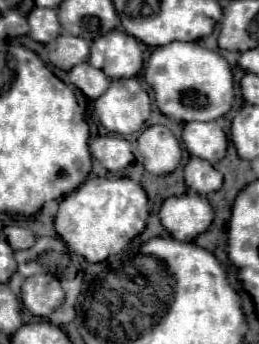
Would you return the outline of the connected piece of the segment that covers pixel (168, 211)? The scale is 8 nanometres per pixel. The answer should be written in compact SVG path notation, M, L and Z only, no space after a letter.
M188 189L182 196L166 198L158 216L170 236L182 242L192 242L198 234L208 230L214 212L204 196Z

